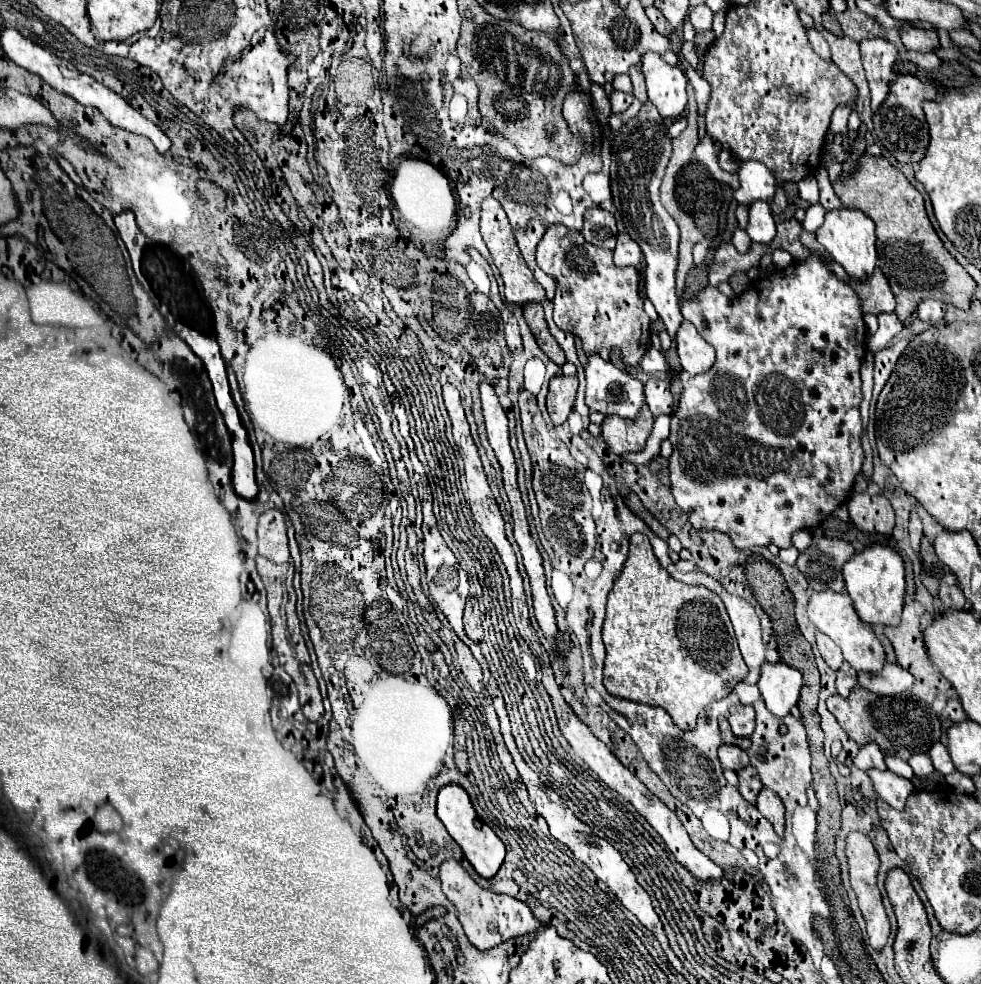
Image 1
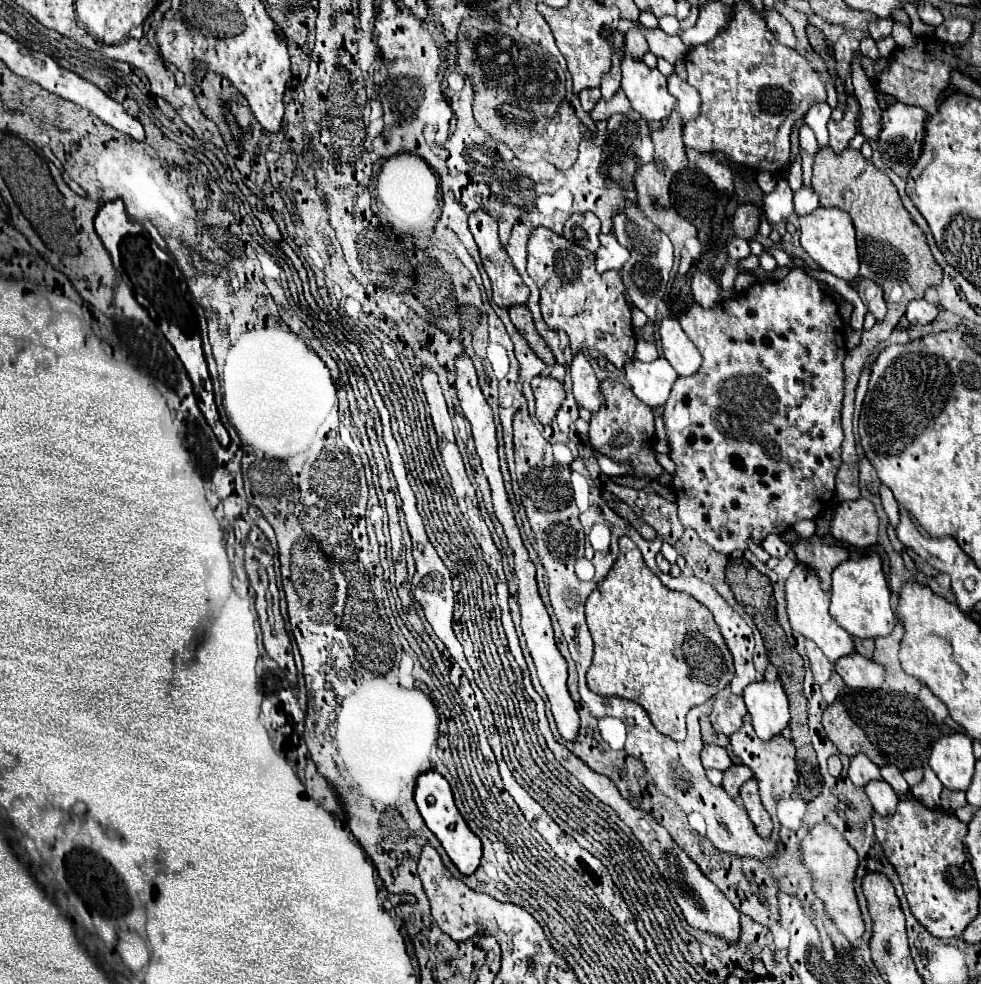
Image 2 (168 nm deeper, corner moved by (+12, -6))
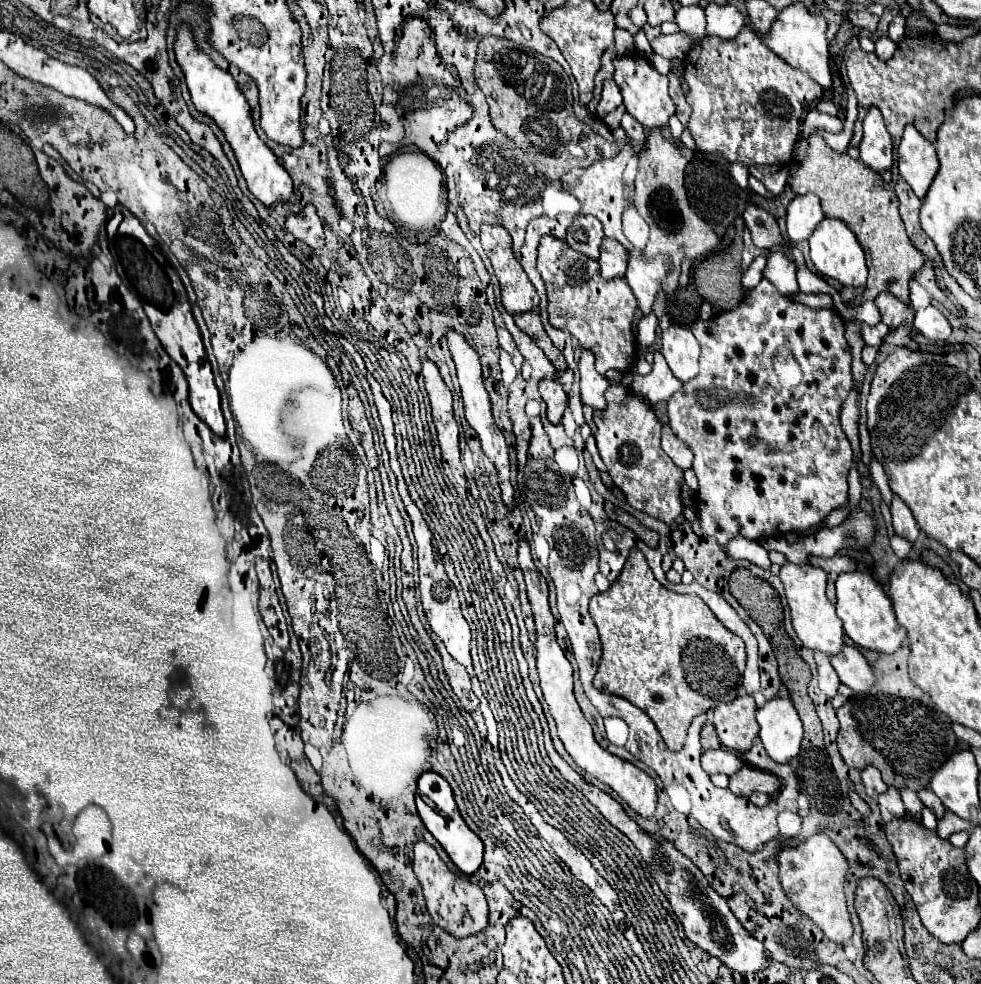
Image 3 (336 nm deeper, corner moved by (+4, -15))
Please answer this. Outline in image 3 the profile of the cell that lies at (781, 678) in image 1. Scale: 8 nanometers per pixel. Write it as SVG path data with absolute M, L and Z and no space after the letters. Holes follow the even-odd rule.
M790 698L768 700L756 710L760 740L774 762L790 762L800 750L802 720Z

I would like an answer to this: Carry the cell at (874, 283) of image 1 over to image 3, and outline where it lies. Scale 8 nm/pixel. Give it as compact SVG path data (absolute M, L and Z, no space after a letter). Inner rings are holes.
M888 292L878 294L876 306L878 306L880 314L882 314L882 322L884 322L890 330L894 330L894 328L898 328L898 326L902 326L902 324L910 324L912 318L914 318L914 310L912 310L910 306L902 304L896 296L892 296L892 294L888 294Z

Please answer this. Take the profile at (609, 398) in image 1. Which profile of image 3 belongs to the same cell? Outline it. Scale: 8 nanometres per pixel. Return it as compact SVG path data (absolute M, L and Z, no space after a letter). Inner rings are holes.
M584 350L578 362L578 372L580 372L580 388L582 388L582 402L592 406L594 410L604 410L606 400L604 400L604 390L610 386L610 382L600 376L594 368L594 354L590 350Z

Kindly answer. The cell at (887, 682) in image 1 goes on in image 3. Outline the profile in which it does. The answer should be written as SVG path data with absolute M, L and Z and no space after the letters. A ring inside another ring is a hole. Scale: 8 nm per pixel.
M844 646L844 650L830 660L840 676L840 682L854 692L864 694L874 686L874 670L856 648Z

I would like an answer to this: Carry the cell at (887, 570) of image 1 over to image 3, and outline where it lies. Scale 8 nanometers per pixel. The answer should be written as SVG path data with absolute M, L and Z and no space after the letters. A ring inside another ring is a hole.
M856 570L850 574L838 576L838 580L836 580L836 612L844 624L844 632L862 648L892 654L902 646L902 642L906 638L906 630L898 624L896 616L894 616L892 600L888 598L886 590L874 580L874 576L870 572Z

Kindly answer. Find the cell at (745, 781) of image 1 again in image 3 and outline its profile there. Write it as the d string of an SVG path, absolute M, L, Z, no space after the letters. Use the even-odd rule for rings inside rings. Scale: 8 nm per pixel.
M744 766L736 774L730 776L730 792L742 798L748 798L752 792L774 794L780 788L780 780L774 774L762 772L758 768Z

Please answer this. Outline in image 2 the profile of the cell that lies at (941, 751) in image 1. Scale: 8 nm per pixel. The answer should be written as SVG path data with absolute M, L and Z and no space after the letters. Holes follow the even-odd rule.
M924 765L924 781L918 783L916 787L912 787L910 791L912 791L914 799L918 799L928 809L938 809L940 807L942 783L938 783L938 777L934 775L934 771L930 771L928 765Z

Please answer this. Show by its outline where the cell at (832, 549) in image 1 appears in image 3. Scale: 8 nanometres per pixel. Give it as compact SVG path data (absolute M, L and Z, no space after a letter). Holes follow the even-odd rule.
M810 556L808 562L812 566L820 566L826 570L828 574L828 588L826 588L826 596L828 600L836 600L836 594L834 594L834 582L836 578L842 574L842 572L852 572L856 570L856 562L848 556L832 556L832 558L818 558L818 556Z

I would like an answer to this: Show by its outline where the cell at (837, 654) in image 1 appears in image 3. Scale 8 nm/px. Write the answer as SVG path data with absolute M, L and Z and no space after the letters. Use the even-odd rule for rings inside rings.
M814 652L814 658L816 658L816 664L818 664L818 684L820 684L820 690L832 698L840 686L840 680L838 680L838 674L834 672L832 664L830 664L830 656L822 654L822 652Z

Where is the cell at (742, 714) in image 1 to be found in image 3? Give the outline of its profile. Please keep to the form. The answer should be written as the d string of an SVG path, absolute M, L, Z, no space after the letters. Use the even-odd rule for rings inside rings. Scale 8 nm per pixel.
M750 694L714 706L714 726L720 742L738 752L750 750L758 736L758 722L754 712L756 704Z

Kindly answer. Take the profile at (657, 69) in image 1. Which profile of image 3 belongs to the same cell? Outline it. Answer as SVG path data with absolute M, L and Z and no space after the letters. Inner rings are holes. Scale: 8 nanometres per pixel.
M626 54L624 58L616 58L614 68L616 68L614 80L620 86L628 114L632 114L648 130L666 126L668 120L676 114L676 104L672 102L672 98L668 94L668 78L658 74L652 68L652 64L646 58L642 58L640 54Z

